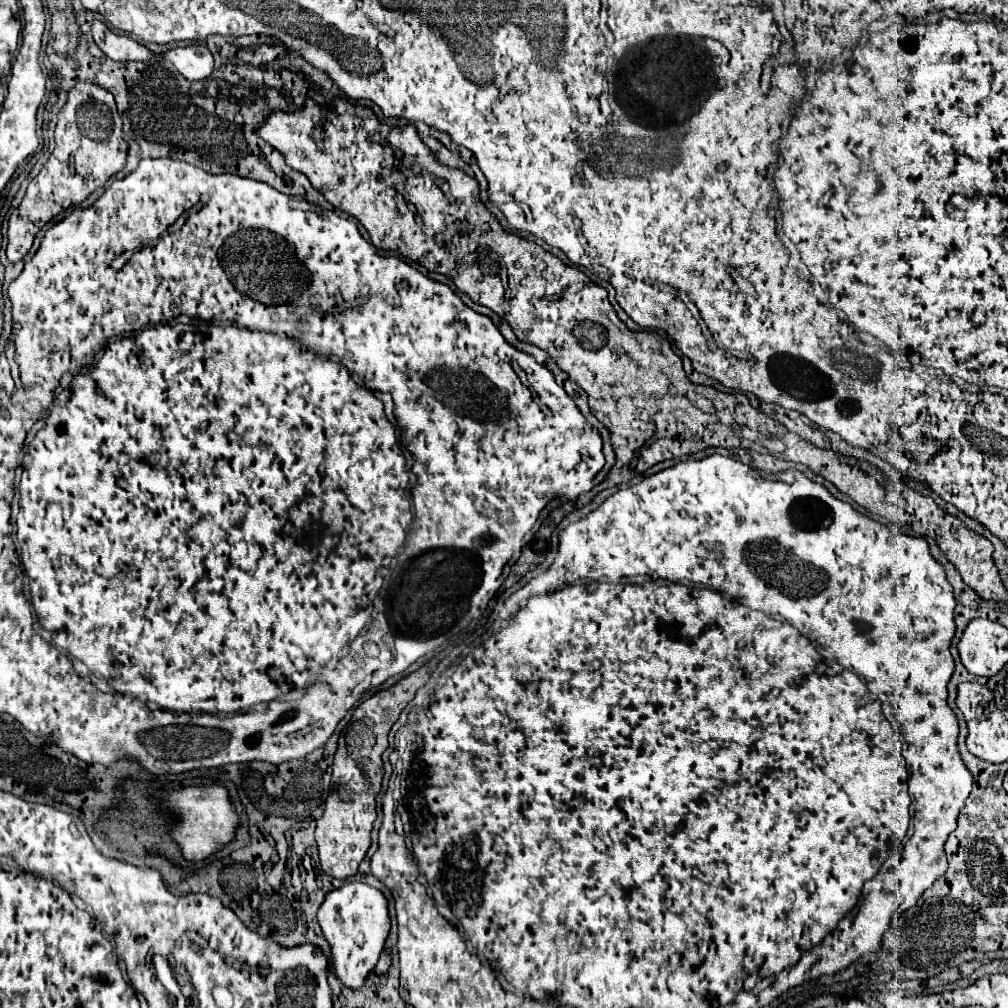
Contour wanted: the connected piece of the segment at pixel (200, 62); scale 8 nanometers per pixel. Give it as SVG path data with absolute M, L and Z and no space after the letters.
M196 43L176 47L160 55L162 61L170 61L175 69L188 81L201 81L209 77L214 69L214 58L210 49Z

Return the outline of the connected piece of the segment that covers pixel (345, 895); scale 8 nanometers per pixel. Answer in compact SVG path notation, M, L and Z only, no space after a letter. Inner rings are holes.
M362 881L344 883L326 895L318 909L318 921L328 943L332 945L332 965L338 979L350 989L362 987L370 969L374 969L390 931L388 901L384 893Z

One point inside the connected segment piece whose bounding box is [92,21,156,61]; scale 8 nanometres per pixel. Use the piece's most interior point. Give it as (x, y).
(118, 48)

